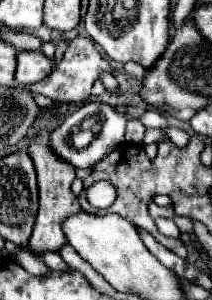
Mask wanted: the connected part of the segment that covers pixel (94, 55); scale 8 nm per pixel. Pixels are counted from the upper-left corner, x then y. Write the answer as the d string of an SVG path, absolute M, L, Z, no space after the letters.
M74 37L66 49L66 59L62 59L58 63L58 75L50 75L44 81L32 85L32 93L44 95L56 103L84 103L90 97L90 89L94 85L94 81L102 75L102 73L112 73L114 69L110 67L108 59L104 59L104 55L98 51L96 43L90 37Z

